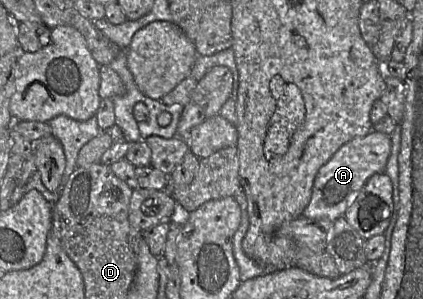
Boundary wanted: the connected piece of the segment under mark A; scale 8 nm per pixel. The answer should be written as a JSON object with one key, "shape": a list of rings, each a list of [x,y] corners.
{"shape":[[[374,130],[366,136],[355,137],[342,145],[317,172],[311,200],[304,209],[302,216],[311,219],[328,218],[333,222],[344,216],[353,196],[364,186],[367,180],[376,173],[386,171],[390,153],[390,135]]]}

